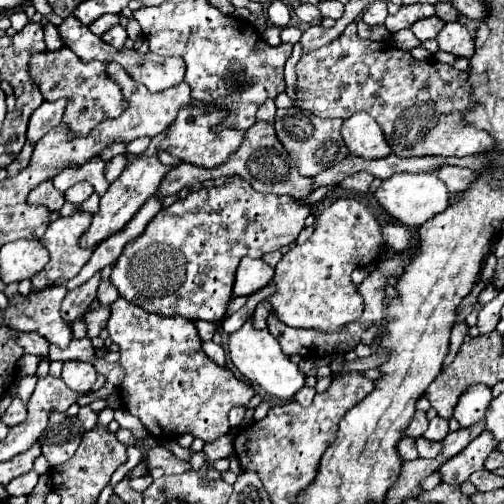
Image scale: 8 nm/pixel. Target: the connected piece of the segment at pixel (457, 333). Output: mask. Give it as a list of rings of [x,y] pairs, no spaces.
[[[461,322],[461,324],[455,324],[455,326],[453,326],[453,330],[451,330],[449,354],[447,354],[447,358],[445,358],[445,368],[447,368],[447,366],[453,362],[453,358],[457,356],[457,350],[459,350],[459,346],[461,346],[461,342],[463,342],[463,338],[465,338],[467,330],[469,330],[469,326],[467,326],[465,322]]]

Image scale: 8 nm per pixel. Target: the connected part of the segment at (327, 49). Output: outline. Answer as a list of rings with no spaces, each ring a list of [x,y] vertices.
[[[349,24],[345,32],[333,40],[331,44],[307,52],[301,56],[297,64],[297,84],[299,84],[299,108],[313,112],[321,118],[349,118],[355,112],[363,110],[371,114],[383,128],[385,140],[389,142],[393,154],[409,158],[409,156],[471,156],[481,152],[497,150],[493,136],[487,132],[473,128],[463,122],[465,112],[471,104],[471,84],[467,82],[469,70],[457,70],[449,64],[441,64],[437,60],[415,60],[409,52],[389,44],[389,42],[373,42],[357,36],[357,24]]]

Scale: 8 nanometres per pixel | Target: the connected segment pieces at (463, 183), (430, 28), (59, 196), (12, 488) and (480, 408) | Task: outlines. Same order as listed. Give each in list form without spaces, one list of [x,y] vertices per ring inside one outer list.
[[[443,166],[443,168],[435,170],[433,174],[439,176],[439,178],[447,184],[449,192],[467,190],[469,184],[471,184],[473,180],[477,180],[477,172],[473,172],[473,170],[469,170],[469,168],[459,168],[459,166]]]
[[[429,16],[429,18],[425,18],[425,20],[417,20],[417,24],[409,26],[409,30],[415,34],[417,40],[427,42],[427,40],[433,40],[433,38],[439,34],[439,30],[441,30],[443,24],[445,24],[445,22],[443,22],[441,18]]]
[[[51,180],[41,182],[37,188],[33,188],[33,190],[29,192],[29,198],[27,198],[27,200],[29,200],[31,204],[43,204],[43,206],[47,206],[51,212],[57,212],[57,210],[63,206],[63,202],[65,202],[63,192],[59,192],[59,190],[53,186]]]
[[[29,470],[27,474],[13,478],[13,480],[7,484],[7,492],[9,492],[9,496],[21,496],[21,494],[27,496],[27,494],[35,488],[37,480],[39,480],[39,474],[37,474],[35,470]]]
[[[475,384],[457,402],[453,418],[461,426],[469,428],[469,426],[485,420],[485,412],[487,412],[489,404],[491,404],[491,390],[487,386],[483,386],[483,384]]]

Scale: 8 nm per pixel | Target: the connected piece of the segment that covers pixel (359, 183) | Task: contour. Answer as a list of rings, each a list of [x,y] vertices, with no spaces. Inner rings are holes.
[[[359,172],[359,174],[353,174],[353,176],[345,178],[345,180],[341,182],[341,186],[351,188],[351,190],[357,190],[357,192],[367,192],[369,186],[371,186],[371,182],[373,182],[373,176],[371,176],[371,174]]]

